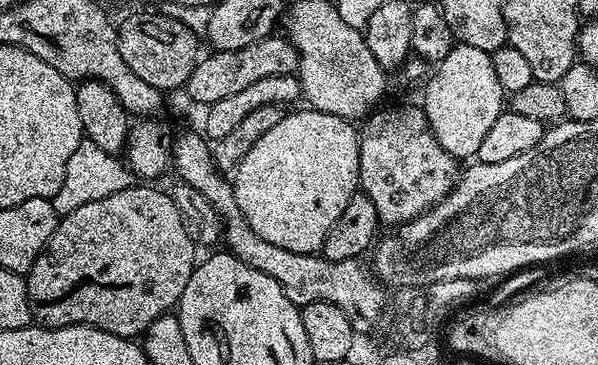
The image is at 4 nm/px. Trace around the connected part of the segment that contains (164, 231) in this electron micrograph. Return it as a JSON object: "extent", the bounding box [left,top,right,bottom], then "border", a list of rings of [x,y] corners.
{"extent":[25,184,199,339],"border":[[[136,184],[114,195],[106,196],[103,200],[91,200],[81,208],[76,208],[70,214],[64,215],[58,221],[51,240],[43,248],[43,252],[35,260],[35,264],[29,270],[25,283],[29,293],[29,303],[33,309],[33,317],[40,325],[46,328],[54,326],[94,326],[103,332],[111,332],[120,338],[136,339],[144,335],[146,328],[155,320],[159,320],[164,314],[170,313],[181,301],[183,288],[187,288],[187,280],[191,280],[193,268],[199,261],[198,247],[191,240],[187,228],[183,224],[183,216],[179,216],[179,208],[175,208],[175,200],[172,193],[156,190],[153,184]]]}

